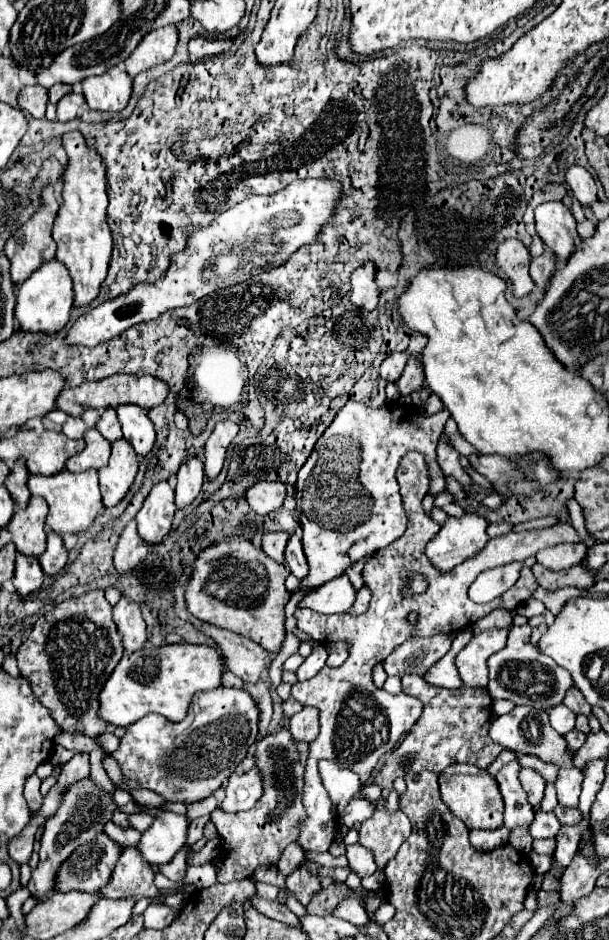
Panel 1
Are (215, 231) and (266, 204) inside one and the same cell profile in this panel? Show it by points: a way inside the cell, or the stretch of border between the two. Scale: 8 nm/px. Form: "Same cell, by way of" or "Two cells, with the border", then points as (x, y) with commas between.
Same cell, by way of (244, 220)

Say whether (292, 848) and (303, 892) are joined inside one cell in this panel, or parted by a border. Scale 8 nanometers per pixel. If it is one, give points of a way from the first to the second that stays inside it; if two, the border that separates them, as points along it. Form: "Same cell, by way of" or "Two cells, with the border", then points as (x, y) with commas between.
Two cells, with the border (286, 878), (295, 869), (297, 869), (297, 867), (301, 867), (301, 865), (305, 864)

